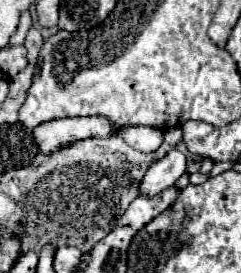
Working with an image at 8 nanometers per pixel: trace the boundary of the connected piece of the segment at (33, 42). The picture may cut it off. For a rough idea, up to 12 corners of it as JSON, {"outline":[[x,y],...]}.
{"outline":[[31,28],[25,38],[29,64],[37,62],[43,38],[37,28]]}

